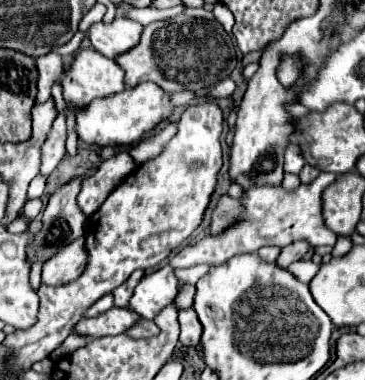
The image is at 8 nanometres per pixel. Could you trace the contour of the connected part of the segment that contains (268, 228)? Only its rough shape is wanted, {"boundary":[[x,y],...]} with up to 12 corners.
{"boundary":[[320,173],[296,191],[254,187],[240,223],[180,249],[173,269],[220,265],[260,247],[334,245]]}

